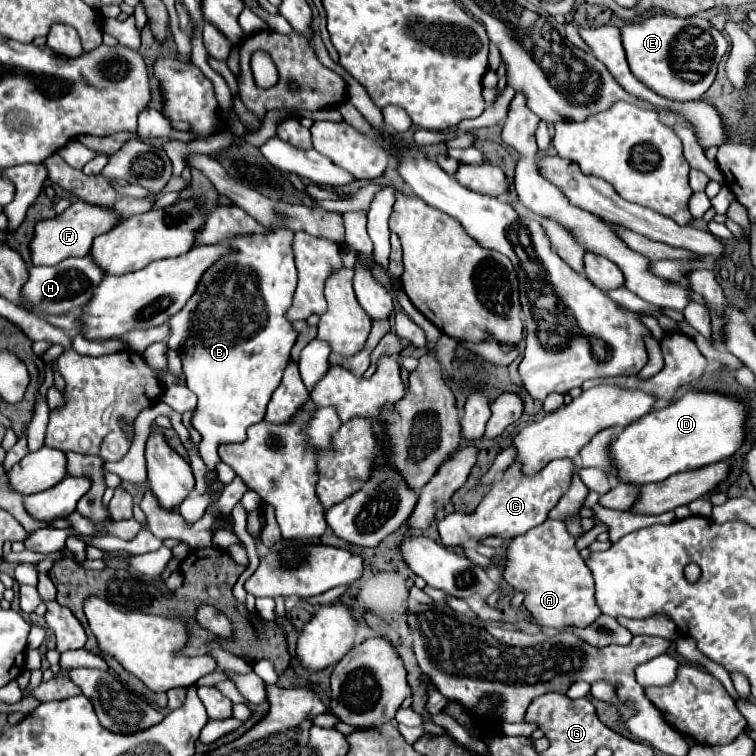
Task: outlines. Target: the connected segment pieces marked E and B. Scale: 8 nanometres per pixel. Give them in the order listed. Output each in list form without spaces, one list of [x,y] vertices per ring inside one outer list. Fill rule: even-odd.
[[[654,15],[642,23],[626,23],[620,31],[626,59],[634,77],[658,95],[674,101],[700,99],[712,85],[716,67],[728,51],[724,35],[700,17],[680,19],[670,15]]]
[[[278,211],[276,217],[278,223],[264,233],[246,233],[220,241],[218,245],[232,251],[210,265],[190,301],[168,321],[170,337],[166,339],[166,345],[180,353],[182,371],[188,379],[186,385],[198,395],[198,405],[192,415],[192,427],[202,437],[202,441],[198,443],[198,451],[210,471],[216,471],[216,465],[220,463],[220,445],[244,441],[248,427],[264,419],[266,405],[274,389],[280,385],[282,371],[286,367],[286,361],[290,359],[290,349],[296,341],[296,331],[286,319],[286,309],[290,309],[296,289],[296,267],[292,251],[294,233],[286,229],[286,213]]]

